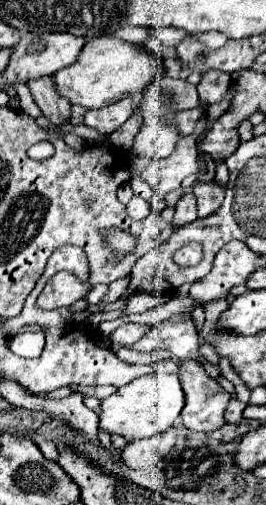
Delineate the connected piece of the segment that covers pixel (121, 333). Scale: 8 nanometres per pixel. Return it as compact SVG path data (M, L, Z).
M125 323L125 325L117 327L117 329L109 335L109 339L115 341L115 343L121 343L121 345L125 345L125 347L129 347L129 345L137 343L137 341L139 341L147 331L149 331L149 325Z

